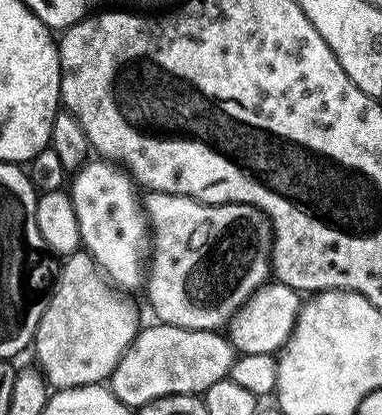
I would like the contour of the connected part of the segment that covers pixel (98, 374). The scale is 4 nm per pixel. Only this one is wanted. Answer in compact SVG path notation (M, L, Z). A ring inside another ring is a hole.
M72 254L61 263L50 303L32 343L32 350L38 353L37 369L51 387L71 390L74 386L105 383L122 359L122 353L130 347L136 333L134 318L105 285L89 254Z

